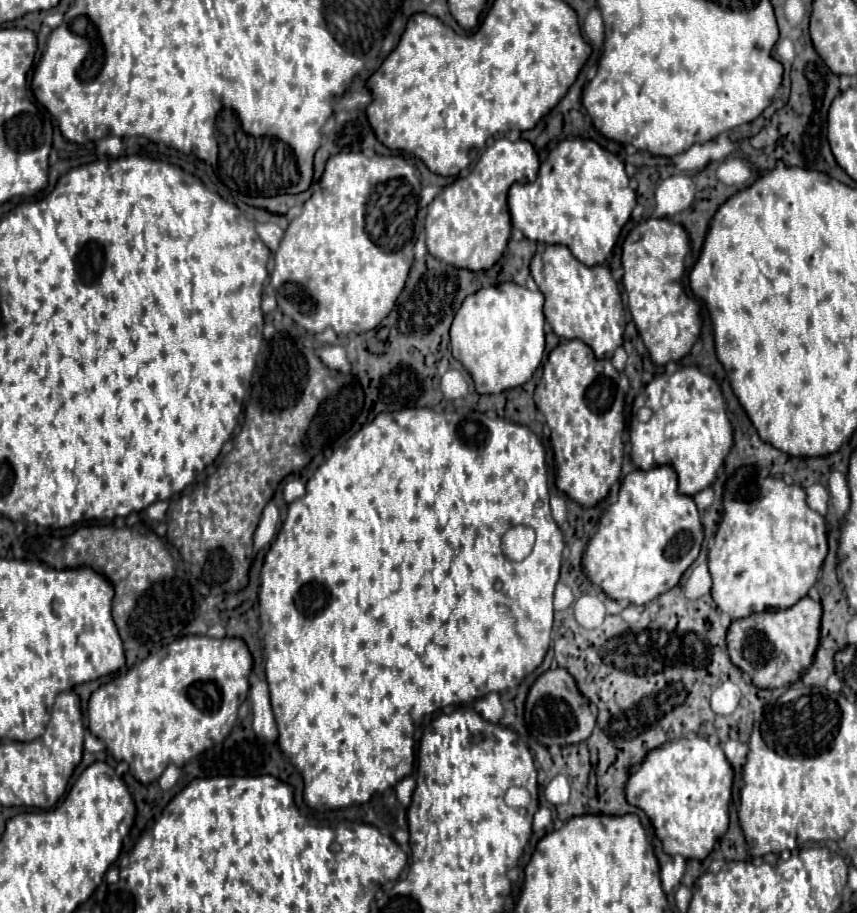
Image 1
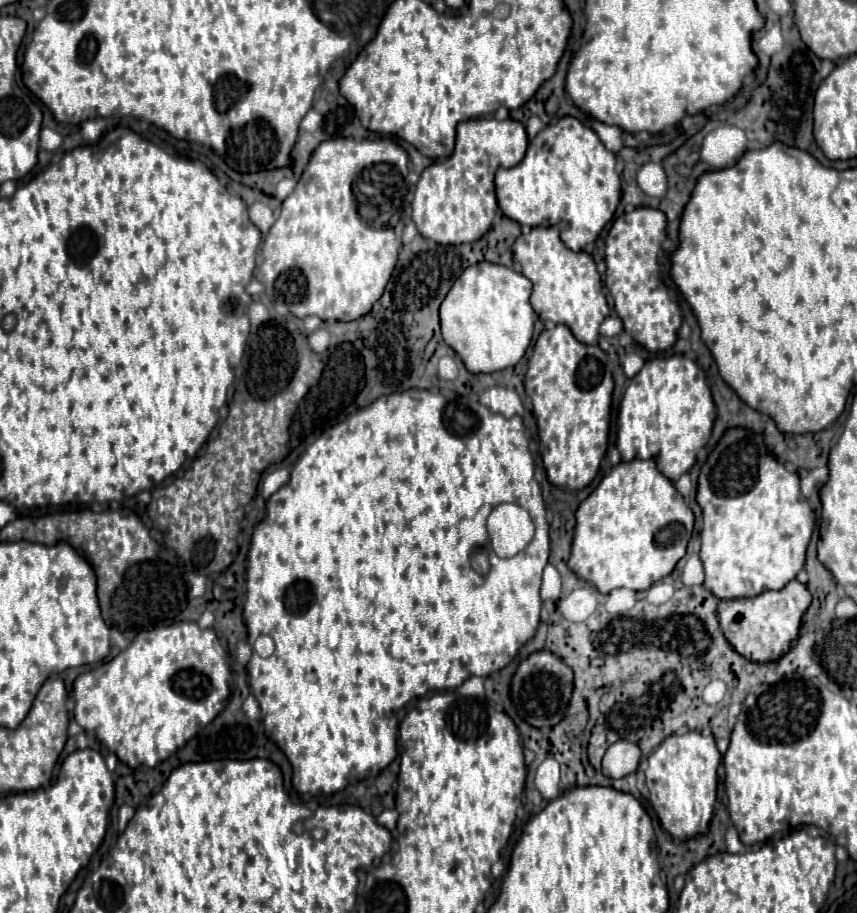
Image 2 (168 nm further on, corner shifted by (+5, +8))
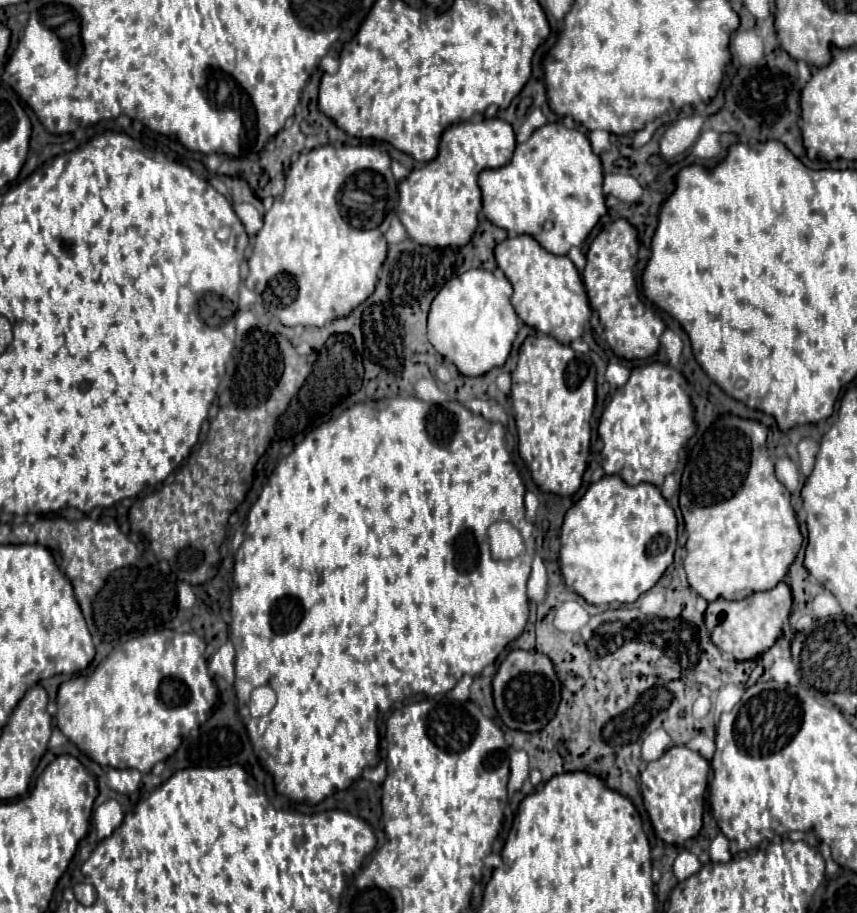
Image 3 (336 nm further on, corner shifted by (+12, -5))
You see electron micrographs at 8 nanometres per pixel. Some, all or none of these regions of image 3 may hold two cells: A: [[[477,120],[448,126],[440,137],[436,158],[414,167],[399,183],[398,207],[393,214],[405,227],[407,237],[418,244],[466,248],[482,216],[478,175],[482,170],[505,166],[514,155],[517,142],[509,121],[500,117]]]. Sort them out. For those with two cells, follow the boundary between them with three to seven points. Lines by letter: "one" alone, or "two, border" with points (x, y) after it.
A: one

